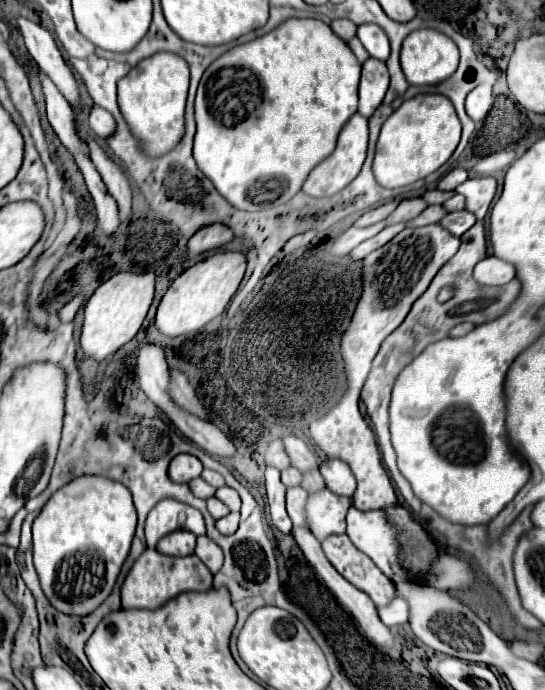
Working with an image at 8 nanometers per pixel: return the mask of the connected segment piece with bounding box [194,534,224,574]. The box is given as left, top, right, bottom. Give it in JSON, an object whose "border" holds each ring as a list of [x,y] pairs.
{"border":[[[206,534],[198,538],[198,544],[196,544],[196,550],[194,550],[194,552],[196,552],[196,556],[208,566],[208,570],[210,570],[212,574],[216,574],[218,568],[222,566],[222,562],[224,562],[222,548],[220,548],[214,540],[210,540]]]}

